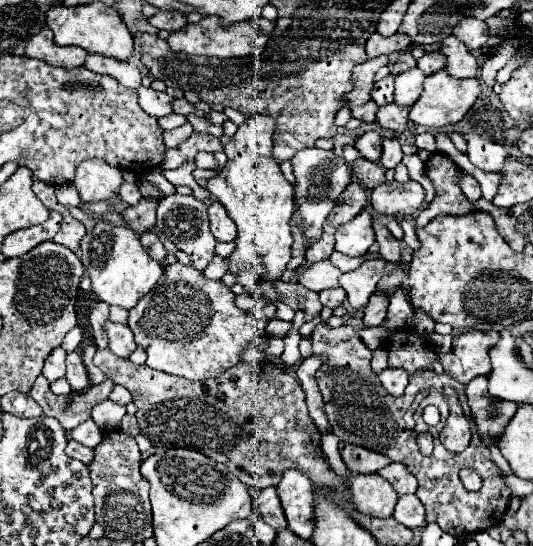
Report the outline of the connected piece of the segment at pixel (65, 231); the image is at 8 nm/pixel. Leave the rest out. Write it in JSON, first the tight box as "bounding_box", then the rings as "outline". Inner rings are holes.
{"bounding_box":[53,204,87,252],"outline":[[[59,204],[57,212],[63,216],[63,224],[61,224],[61,228],[59,228],[59,232],[55,234],[53,240],[55,240],[57,244],[63,244],[63,246],[71,248],[73,252],[79,252],[79,242],[81,242],[81,238],[83,238],[85,232],[87,232],[85,226],[83,226],[79,220],[75,220],[65,206]]]}

